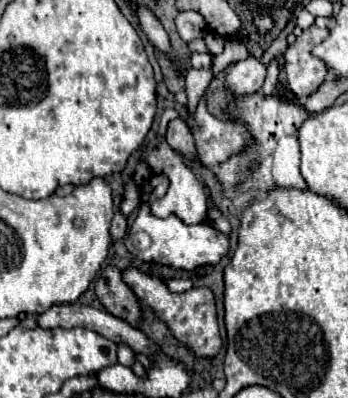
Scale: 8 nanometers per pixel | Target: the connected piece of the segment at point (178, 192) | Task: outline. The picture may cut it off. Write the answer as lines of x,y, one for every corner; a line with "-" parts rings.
154,135
150,139
150,143
146,145
146,149
142,151
142,161
146,165
150,165
154,169
154,159
156,163
160,165
162,173
168,175
170,179
170,187
166,191
166,195
158,201
152,203
150,211
152,215
156,217
168,217
168,215
176,215
180,221
184,221
186,225
198,225
198,223
204,223
206,221
206,195
204,195
204,185
200,183
200,179
190,171
190,167
182,161
182,157
172,151
172,147
166,143
166,139
162,135

